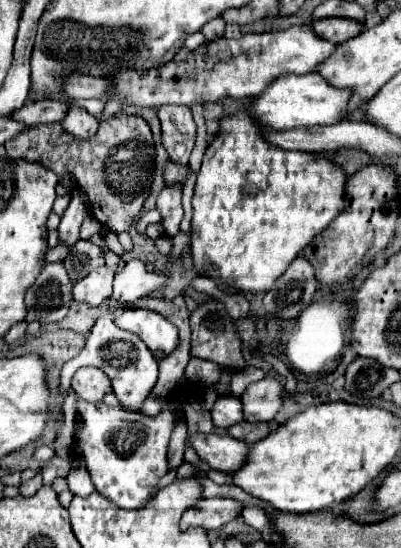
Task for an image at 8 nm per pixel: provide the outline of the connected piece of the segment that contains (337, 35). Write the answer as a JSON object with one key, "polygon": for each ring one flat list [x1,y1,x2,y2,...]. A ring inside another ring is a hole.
{"polygon":[[327,17,327,19,317,19,311,23,313,31,331,43,343,43,345,39,351,39,361,33,363,25,357,21,341,19,341,17]]}

